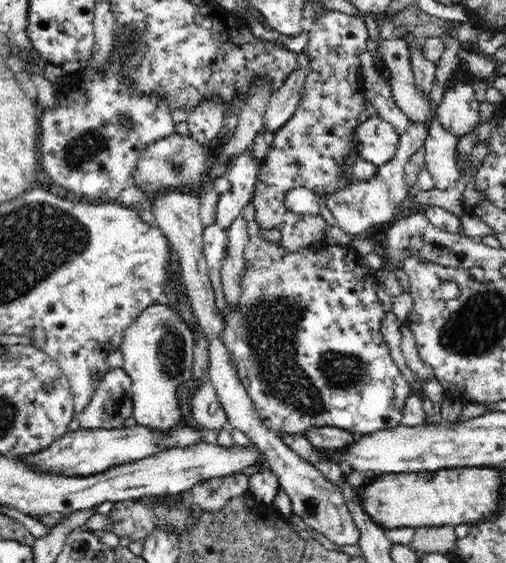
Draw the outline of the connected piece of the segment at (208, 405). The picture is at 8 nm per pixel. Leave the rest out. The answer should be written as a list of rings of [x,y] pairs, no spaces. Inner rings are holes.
[[[211,384],[198,388],[190,400],[192,404],[192,424],[201,431],[219,432],[230,429],[230,419],[220,404],[217,392]]]

